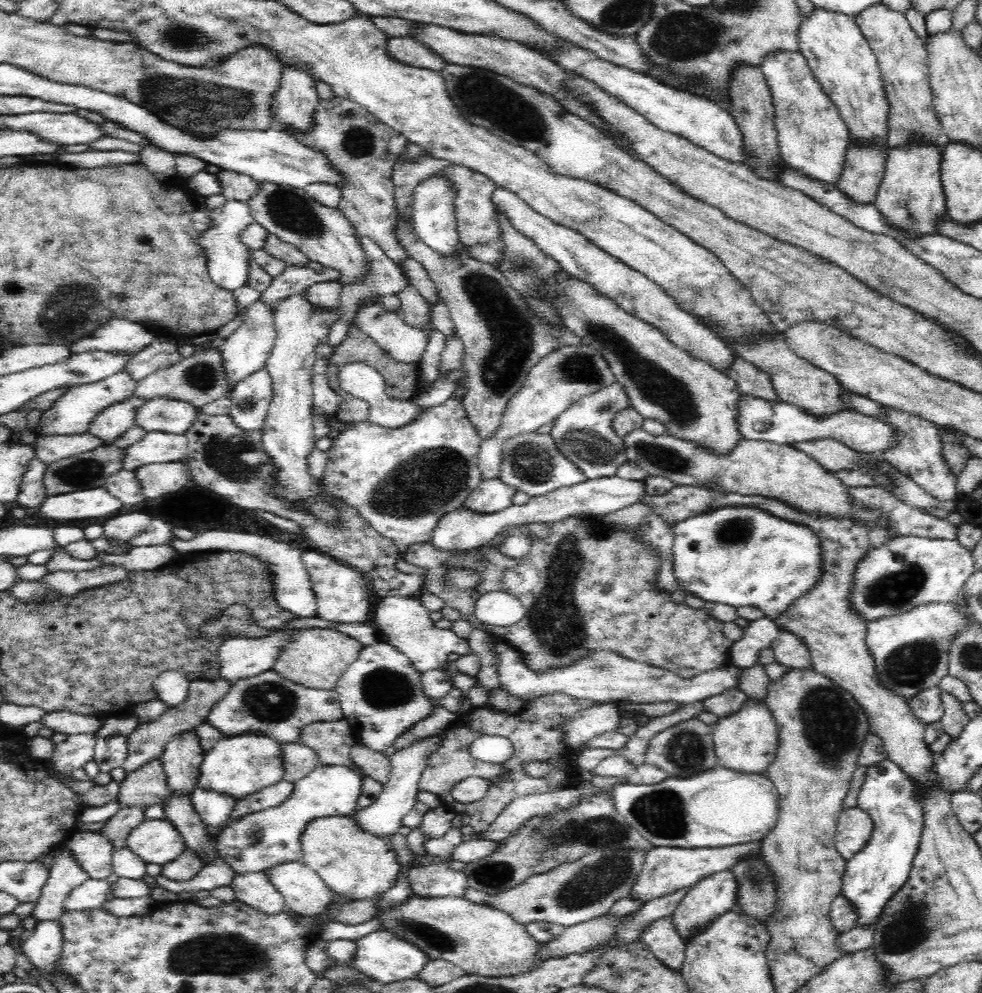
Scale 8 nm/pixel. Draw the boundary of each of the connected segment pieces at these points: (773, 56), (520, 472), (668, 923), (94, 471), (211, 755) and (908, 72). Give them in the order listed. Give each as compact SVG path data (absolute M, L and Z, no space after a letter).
M778 50L764 56L760 67L772 91L775 127L783 162L822 184L837 184L846 166L851 134L838 107L813 75L807 59L800 51Z
M534 431L513 436L503 444L502 452L499 479L532 498L554 493L563 487L572 487L589 479L564 453L558 451L550 433L541 434Z
M672 915L652 921L643 930L640 940L650 947L660 963L672 971L682 972L686 961L686 945L674 928Z
M106 445L99 446L90 450L90 452L82 452L70 458L63 458L58 462L53 462L46 467L44 473L44 487L49 495L66 494L77 491L88 491L92 488L99 488L109 476L116 474L123 468L125 448Z
M247 733L225 737L205 754L197 787L227 794L238 800L254 794L262 788L277 784L283 780L284 773L282 744L266 735L260 735L260 733Z
M884 2L853 16L877 58L882 73L886 99L890 103L888 112L889 148L906 146L908 140L917 138L935 144L940 151L946 148L951 138L944 133L942 123L934 111L932 87L929 77L928 51L924 41L910 27L906 15L890 9Z

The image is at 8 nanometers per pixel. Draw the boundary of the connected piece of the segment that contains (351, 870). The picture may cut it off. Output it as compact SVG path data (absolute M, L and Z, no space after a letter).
M354 815L322 816L304 828L301 836L301 860L328 885L336 896L364 900L387 891L400 878L406 877L407 867L396 860L388 841L363 830Z

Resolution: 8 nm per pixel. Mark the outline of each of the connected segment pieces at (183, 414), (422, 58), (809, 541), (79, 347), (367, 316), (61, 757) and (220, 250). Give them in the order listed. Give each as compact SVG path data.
M160 396L147 400L136 411L135 425L147 432L185 434L199 411L198 407L184 400Z
M389 37L386 47L394 59L418 68L440 71L442 68L446 68L446 64L449 64L448 61L444 60L444 57L414 37Z
M722 506L722 508L706 510L706 512L690 516L688 520L678 522L678 524L675 524L673 531L673 567L677 583L681 586L681 590L689 592L689 594L693 594L694 596L699 596L705 602L719 602L720 604L729 604L736 608L753 606L759 608L765 616L776 619L783 612L786 612L795 600L804 596L811 588L814 588L817 580L821 577L821 548L819 547L817 534L807 526L802 526L789 520L782 520L755 506Z
M112 317L96 328L91 335L72 342L69 346L72 353L102 350L118 354L136 354L150 346L158 337L150 328L124 317Z
M381 303L359 308L353 323L368 334L392 359L419 363L428 345L428 331L406 324Z
M72 734L55 744L50 758L53 772L57 778L66 778L71 772L93 762L95 754L95 734Z
M227 200L224 207L216 210L208 209L207 214L211 220L211 228L206 233L201 233L199 239L199 246L205 251L208 260L207 272L218 287L233 293L247 285L251 252L246 245L242 245L240 234L253 224L255 219L247 202L239 200Z

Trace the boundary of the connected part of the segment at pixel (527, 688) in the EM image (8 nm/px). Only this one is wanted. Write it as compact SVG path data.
M504 640L494 641L493 650L497 654L497 671L501 686L511 696L523 700L525 704L538 696L550 696L550 694L566 694L573 698L592 700L601 704L625 705L661 702L677 702L680 705L693 704L697 701L703 702L712 696L727 692L727 690L738 688L737 680L742 670L739 666L729 663L685 679L664 668L636 662L609 650L596 650L596 652L588 652L586 656L580 655L578 660L574 660L566 666L534 672L523 663L521 652Z

